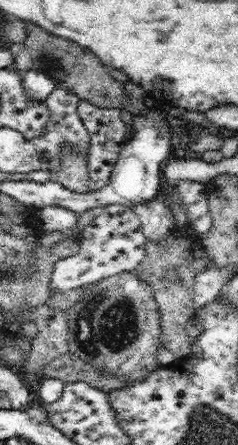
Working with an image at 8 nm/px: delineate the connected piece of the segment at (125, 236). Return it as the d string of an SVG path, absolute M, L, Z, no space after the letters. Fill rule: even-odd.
M107 204L82 231L80 249L76 255L57 259L52 271L50 290L65 290L87 286L122 271L135 271L145 259L146 238L140 219L125 204Z

